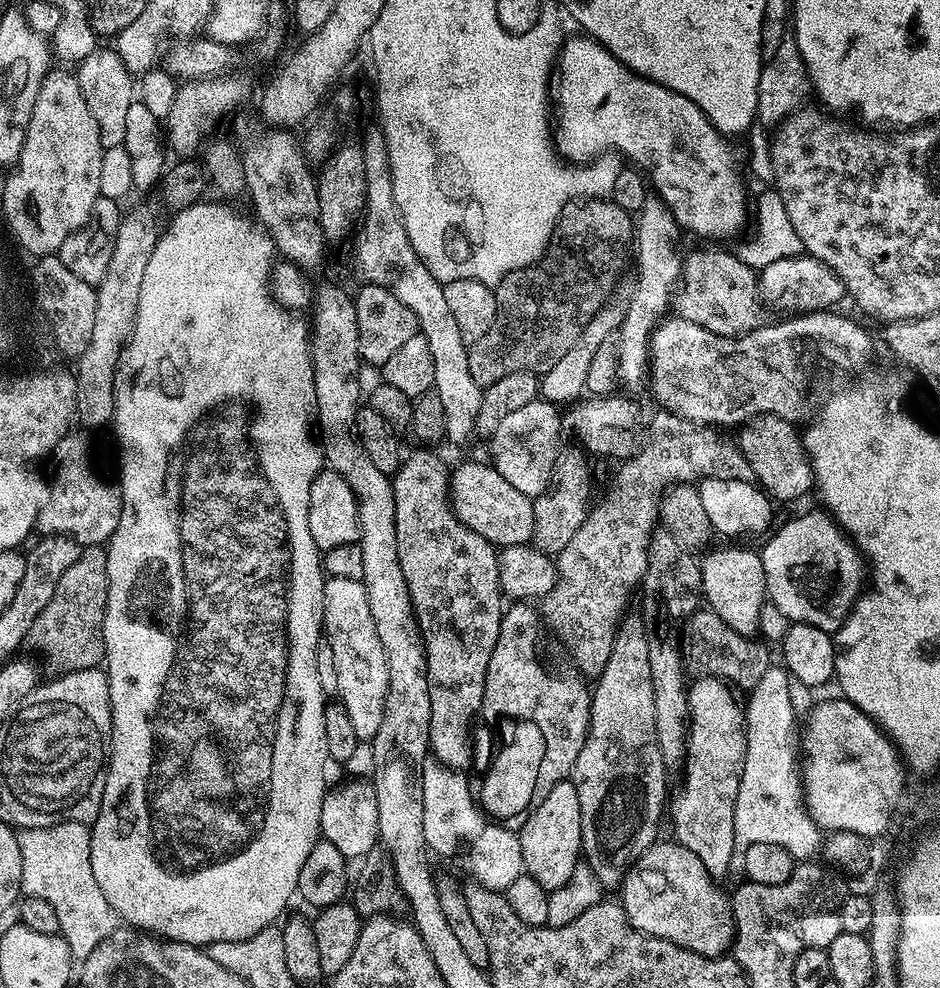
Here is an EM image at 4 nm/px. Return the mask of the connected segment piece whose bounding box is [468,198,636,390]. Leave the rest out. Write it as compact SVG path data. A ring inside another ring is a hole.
M577 198L566 202L539 260L506 274L506 278L495 285L494 322L490 330L486 330L486 334L482 334L482 338L478 338L478 342L468 350L470 374L481 390L518 371L543 374L550 370L550 366L554 366L554 362L560 361L572 349L574 342L578 342L585 326L611 301L608 299L611 298L624 267L627 264L629 267L635 238L633 217L612 199Z

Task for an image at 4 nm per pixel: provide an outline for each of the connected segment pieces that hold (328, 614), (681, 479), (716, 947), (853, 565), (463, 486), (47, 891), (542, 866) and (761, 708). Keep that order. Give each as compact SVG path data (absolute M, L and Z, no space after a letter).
M334 578L324 581L323 635L332 651L334 670L338 674L338 700L350 714L354 734L362 742L371 742L382 726L382 710L386 702L386 654L382 642L378 642L378 630L374 630L374 618L370 615L370 598L363 580Z
M673 412L657 413L647 427L646 443L636 456L619 465L616 489L589 511L582 530L574 534L566 550L555 559L556 585L542 600L547 625L560 635L571 663L588 678L599 676L606 666L616 625L626 610L624 602L632 587L643 581L648 546L658 524L660 495L665 488L709 476L723 480L746 480L752 476L752 463L744 456L739 443L733 437L731 440L723 436L719 427L696 424Z
M667 839L650 845L620 881L618 903L624 909L624 918L638 931L654 938L662 938L666 942L674 942L674 946L689 948L703 956L723 956L731 949L734 939L729 897L723 896L712 885L715 884L713 879L694 853L677 844L675 839Z
M819 511L796 516L780 529L777 527L767 537L769 540L762 547L760 561L767 599L786 614L788 621L818 626L818 630L835 634L847 622L860 599L860 583L863 580L865 583L866 574L864 578L860 548L827 511Z
M491 463L460 464L454 468L450 495L460 521L492 544L507 546L532 540L535 528L533 497L522 494L522 490L514 490Z
M62 822L45 828L25 828L18 835L22 850L22 886L24 896L48 902L58 916L59 935L70 946L73 961L83 962L118 926L116 911L106 902L106 894L94 879L90 866L92 829L78 822Z
M571 779L560 780L542 798L542 802L526 818L526 822L518 830L522 842L522 858L524 871L533 876L542 886L549 890L562 886L574 874L576 865L581 863L582 826L580 825L580 807L578 806L578 790L574 790Z
M768 666L755 679L756 685L748 696L748 704L746 703L744 773L740 779L734 810L734 838L740 846L754 842L770 842L774 846L781 845L794 858L812 858L815 857L812 856L815 852L817 855L821 851L822 830L812 820L806 807L802 760L798 755L798 736L796 740L796 716L792 713L792 692L788 689L790 677L783 667Z

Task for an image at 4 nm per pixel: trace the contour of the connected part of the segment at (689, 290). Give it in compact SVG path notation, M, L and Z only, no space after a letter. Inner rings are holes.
M700 250L687 253L678 285L679 316L719 336L745 336L761 327L762 299L757 269L740 261L731 251Z

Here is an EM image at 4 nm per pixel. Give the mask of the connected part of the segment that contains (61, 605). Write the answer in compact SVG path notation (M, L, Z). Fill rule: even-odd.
M88 546L81 551L80 557L58 578L58 586L54 590L54 598L46 602L46 610L38 614L34 626L30 630L28 640L46 659L60 667L61 673L77 672L97 667L104 659L104 615L108 601L108 554L103 547Z

